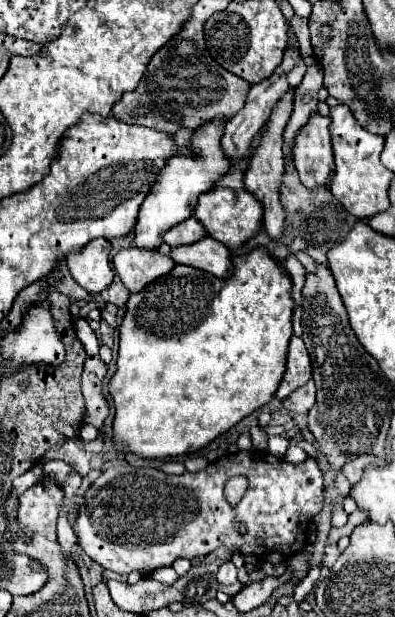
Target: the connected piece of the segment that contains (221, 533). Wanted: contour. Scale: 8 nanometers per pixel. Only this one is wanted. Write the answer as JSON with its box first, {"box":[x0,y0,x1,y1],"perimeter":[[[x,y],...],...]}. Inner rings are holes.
{"box":[72,449,324,575],"perimeter":[[[248,449],[224,455],[222,459],[210,463],[206,469],[198,473],[186,471],[184,475],[166,475],[152,467],[132,467],[128,463],[110,467],[88,487],[72,529],[78,537],[78,545],[92,561],[120,575],[128,575],[134,569],[148,575],[152,569],[170,567],[180,557],[204,557],[218,547],[228,547],[242,555],[254,555],[258,561],[282,563],[306,547],[310,523],[320,513],[322,505],[324,477],[314,457],[292,465],[282,457],[270,455],[268,451]],[[236,475],[244,475],[248,479],[248,489],[240,503],[236,507],[230,507],[224,497],[224,485],[230,477]],[[236,523],[244,523],[248,527],[248,533],[240,535]]]}

